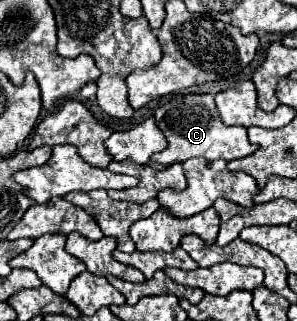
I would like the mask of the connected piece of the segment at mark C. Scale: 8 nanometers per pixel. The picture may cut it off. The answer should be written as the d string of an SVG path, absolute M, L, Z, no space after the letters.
M192 94L184 98L172 98L154 112L154 120L156 120L156 126L164 132L168 140L168 148L152 156L152 160L164 166L186 162L188 158L194 158L194 156L202 156L206 160L224 158L226 162L230 162L256 152L256 144L250 144L244 126L226 126L220 120L212 94Z

